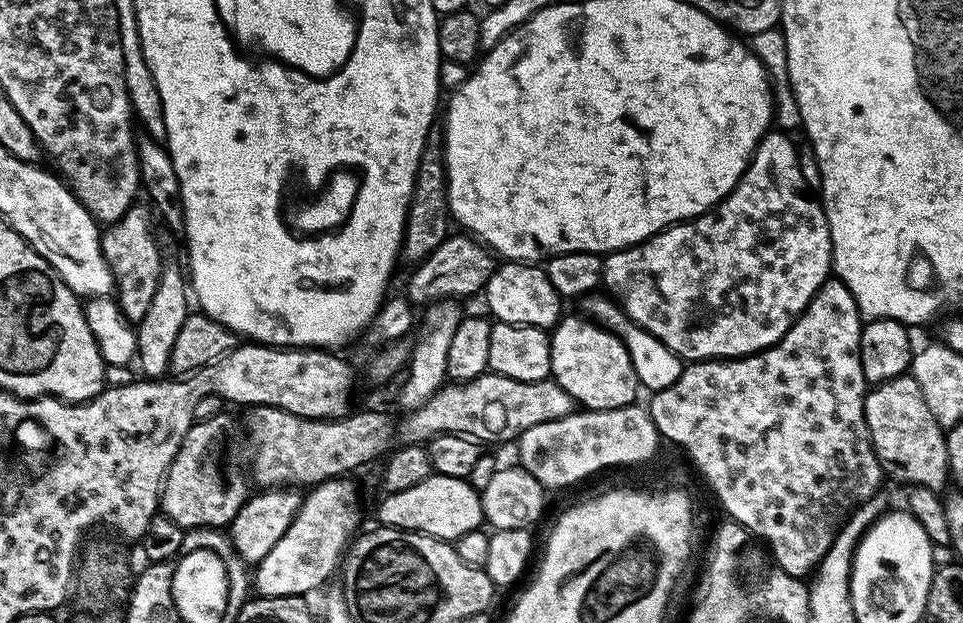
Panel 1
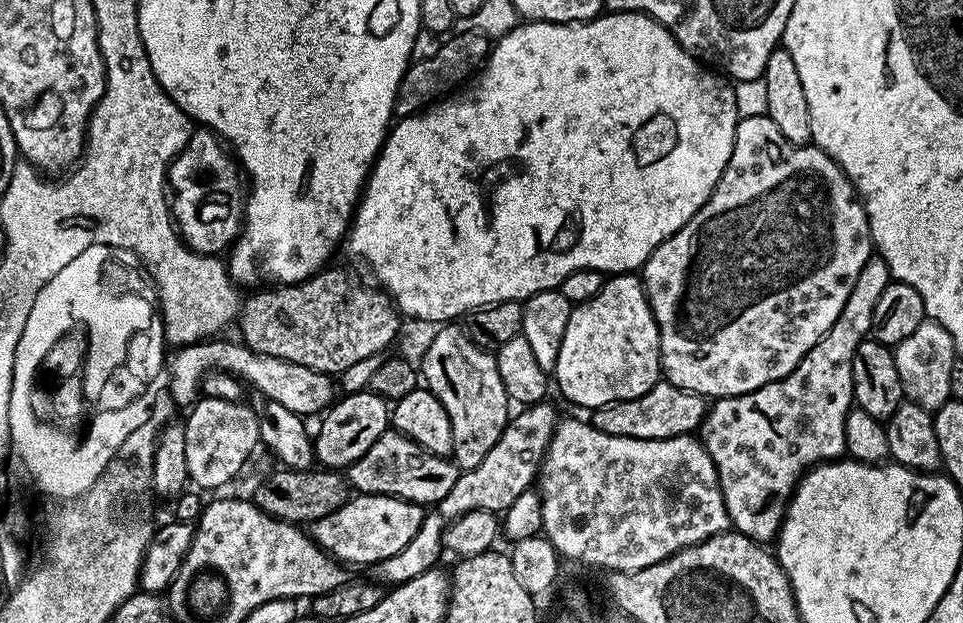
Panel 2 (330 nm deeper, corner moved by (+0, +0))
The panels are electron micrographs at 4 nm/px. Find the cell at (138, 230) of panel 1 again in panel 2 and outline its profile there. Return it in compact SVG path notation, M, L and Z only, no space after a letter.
M203 126L197 127L193 131L187 146L172 159L172 165L168 167L166 184L172 195L170 211L173 221L180 233L181 240L189 248L201 252L203 256L215 256L236 243L236 237L239 236L244 222L246 184L242 179L242 169L235 155L225 147L216 133Z

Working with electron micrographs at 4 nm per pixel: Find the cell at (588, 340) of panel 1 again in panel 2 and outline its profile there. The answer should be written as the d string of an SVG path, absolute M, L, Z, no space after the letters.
M612 274L605 279L602 290L598 290L598 294L594 294L594 298L590 298L586 302L575 305L570 314L570 322L566 322L566 334L562 334L562 350L558 350L558 362L554 373L554 384L560 387L560 392L572 404L581 404L585 410L593 408L601 408L607 404L613 404L619 400L629 400L630 398L638 398L642 394L646 394L662 380L662 369L660 366L660 331L656 325L656 319L652 313L652 308L648 305L648 296L644 292L644 281L636 274Z

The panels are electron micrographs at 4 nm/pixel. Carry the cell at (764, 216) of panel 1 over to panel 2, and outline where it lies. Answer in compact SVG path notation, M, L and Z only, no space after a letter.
M767 115L737 119L730 162L726 170L722 170L722 178L718 178L710 198L696 211L694 218L686 222L686 226L682 226L652 251L642 269L644 292L648 296L648 305L652 308L660 331L660 366L663 379L682 390L696 392L705 398L741 396L782 379L796 369L804 355L832 329L834 322L838 322L838 314L842 314L842 306L846 306L846 298L850 298L850 290L854 290L854 282L858 282L858 273L873 254L872 235L864 204L850 178L823 150L812 144L792 144L782 138L782 130L778 130L778 126L774 126L774 122Z

